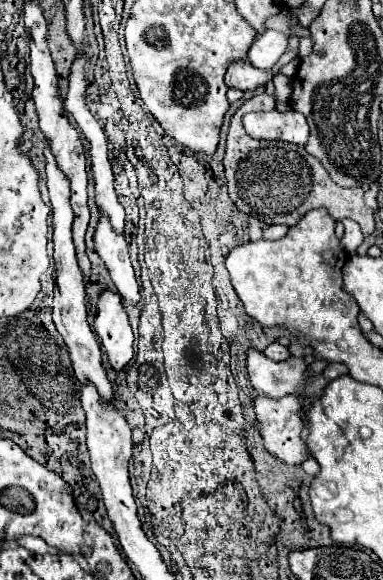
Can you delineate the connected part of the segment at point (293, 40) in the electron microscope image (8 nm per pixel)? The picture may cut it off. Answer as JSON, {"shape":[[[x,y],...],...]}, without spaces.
{"shape":[[[291,37],[289,40],[289,50],[280,58],[280,60],[272,67],[271,73],[277,75],[280,69],[298,56],[299,37]]]}

